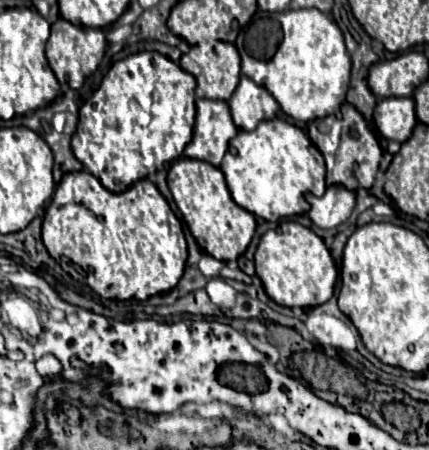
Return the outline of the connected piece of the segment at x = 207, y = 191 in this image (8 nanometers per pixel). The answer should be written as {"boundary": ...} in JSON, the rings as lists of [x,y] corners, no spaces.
{"boundary":[[[182,156],[172,164],[168,172],[168,186],[190,232],[194,234],[196,242],[204,252],[222,262],[236,260],[240,254],[244,254],[254,236],[256,220],[248,210],[240,208],[232,200],[230,190],[226,186],[226,178],[220,168],[202,160]]]}

